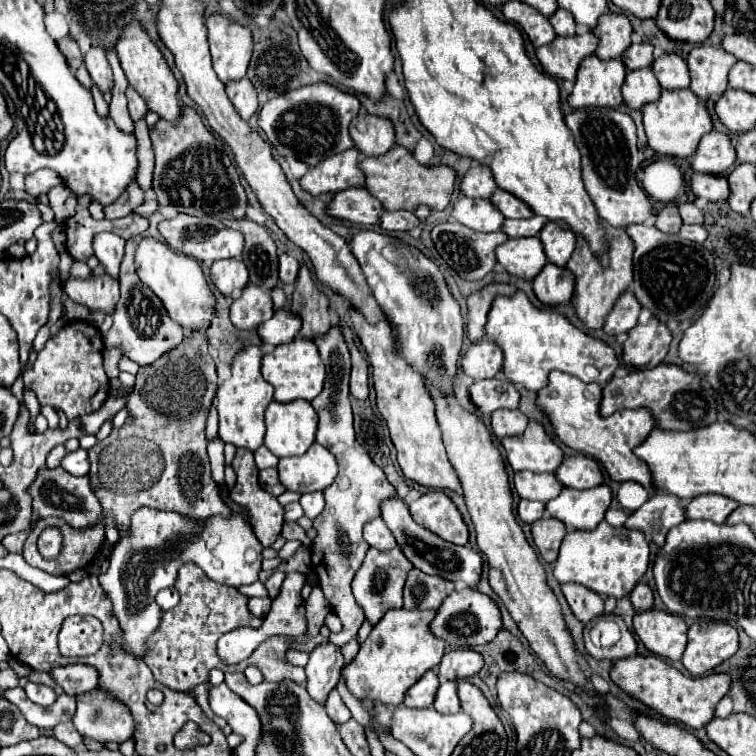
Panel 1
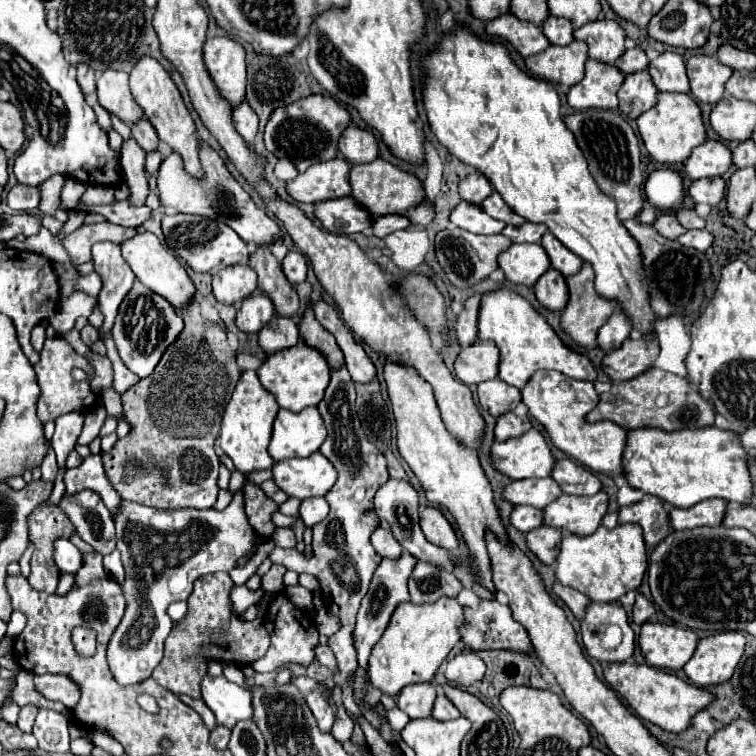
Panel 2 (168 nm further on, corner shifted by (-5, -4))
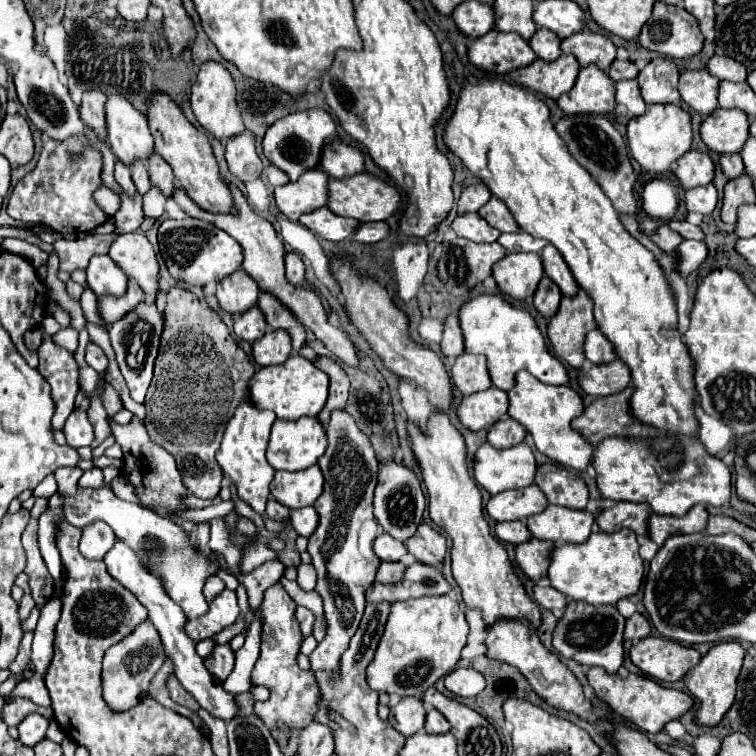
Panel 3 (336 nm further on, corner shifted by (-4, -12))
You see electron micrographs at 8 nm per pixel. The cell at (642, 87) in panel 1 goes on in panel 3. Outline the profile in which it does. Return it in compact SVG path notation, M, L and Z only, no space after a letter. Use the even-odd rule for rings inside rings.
M623 80L617 82L617 94L615 94L617 106L615 106L615 120L619 124L627 124L631 118L641 116L647 110L647 104L641 96L637 80Z

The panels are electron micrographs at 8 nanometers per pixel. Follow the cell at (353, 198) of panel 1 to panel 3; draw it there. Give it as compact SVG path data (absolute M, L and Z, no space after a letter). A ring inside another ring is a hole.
M319 208L315 212L303 214L299 222L307 226L311 232L315 232L317 236L321 236L323 240L333 240L333 242L353 238L353 232L359 226L357 220L337 216L329 208Z

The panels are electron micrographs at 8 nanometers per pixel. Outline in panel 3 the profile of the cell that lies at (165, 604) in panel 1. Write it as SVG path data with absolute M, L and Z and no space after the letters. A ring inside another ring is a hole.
M115 542L115 546L107 552L107 556L103 558L103 562L107 564L107 572L109 572L121 586L129 588L129 590L137 596L137 600L141 600L141 604L147 608L149 618L151 618L151 622L155 624L155 628L157 628L157 632L159 632L159 636L161 636L161 640L163 640L165 652L167 652L167 656L171 658L171 662L173 662L173 666L175 666L173 674L175 674L177 680L183 684L183 688L185 688L185 690L199 702L199 706L201 706L203 710L207 710L211 716L221 718L221 720L225 720L225 722L233 720L233 716L239 714L237 698L235 698L231 692L227 692L227 690L221 686L223 682L217 680L215 676L211 676L209 670L205 668L203 658L195 652L195 640L191 640L191 638L185 634L185 622L187 622L187 618L185 618L183 610L165 594L161 582L157 580L157 576L149 574L149 570L141 564L139 556L137 556L129 546L125 546L123 542Z

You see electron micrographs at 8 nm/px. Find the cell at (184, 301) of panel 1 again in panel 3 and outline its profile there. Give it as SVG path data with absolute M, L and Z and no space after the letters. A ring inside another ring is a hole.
M131 232L131 234L119 234L115 242L111 244L109 256L117 262L117 266L145 292L147 298L157 300L159 296L165 294L161 290L159 282L159 264L157 264L157 254L151 246L151 242L141 234L141 232Z

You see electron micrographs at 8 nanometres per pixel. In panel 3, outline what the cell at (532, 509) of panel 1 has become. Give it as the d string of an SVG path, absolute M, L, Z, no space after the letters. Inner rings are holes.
M517 520L517 522L497 522L495 534L497 534L499 540L511 542L511 544L519 544L519 542L525 542L525 540L531 538L531 532L529 532L529 528L525 528L523 520Z

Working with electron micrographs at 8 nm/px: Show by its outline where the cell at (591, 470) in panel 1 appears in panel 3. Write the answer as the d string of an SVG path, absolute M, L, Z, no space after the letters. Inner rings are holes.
M547 462L537 468L535 484L551 504L583 510L589 502L589 490L581 476L555 462Z

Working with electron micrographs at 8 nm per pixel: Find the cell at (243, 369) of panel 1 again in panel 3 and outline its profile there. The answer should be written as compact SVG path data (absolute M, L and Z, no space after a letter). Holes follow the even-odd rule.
M241 402L237 406L233 418L227 422L227 430L225 430L221 448L217 452L217 462L223 468L223 472L235 482L239 498L243 502L247 502L261 516L265 516L269 484L271 484L273 474L275 474L275 470L265 460L269 432L271 432L271 424L275 422L275 418L277 416L273 416L273 412L253 408L251 402Z

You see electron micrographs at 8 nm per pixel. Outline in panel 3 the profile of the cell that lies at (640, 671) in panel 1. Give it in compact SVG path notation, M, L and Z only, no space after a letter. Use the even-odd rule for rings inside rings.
M589 668L587 678L595 694L601 700L605 700L621 718L633 722L641 732L657 734L665 728L667 722L681 718L687 710L693 708L693 698L689 694L675 688L665 688L657 684L655 680L641 674L619 676L619 674L607 674L603 668Z

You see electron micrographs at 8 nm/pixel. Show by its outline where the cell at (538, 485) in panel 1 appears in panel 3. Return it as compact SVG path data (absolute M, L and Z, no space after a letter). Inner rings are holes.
M535 486L519 488L519 490L505 490L497 496L491 496L487 502L487 512L493 520L527 520L535 516L535 512L543 512L549 506L545 494Z

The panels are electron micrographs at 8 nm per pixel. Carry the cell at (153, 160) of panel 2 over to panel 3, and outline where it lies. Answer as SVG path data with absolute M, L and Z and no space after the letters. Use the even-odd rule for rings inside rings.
M153 184L153 186L149 188L149 192L143 196L143 210L145 210L147 216L159 218L159 216L163 216L163 212L165 212L165 202L167 202L167 198L165 198L165 196L161 194L161 190Z

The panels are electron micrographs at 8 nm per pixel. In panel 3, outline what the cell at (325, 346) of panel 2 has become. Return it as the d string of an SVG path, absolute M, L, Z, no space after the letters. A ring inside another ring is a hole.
M317 356L315 358L315 366L321 368L323 372L327 372L329 376L329 398L327 398L327 404L325 408L321 410L319 414L319 420L323 422L323 426L329 422L329 414L331 410L335 408L343 408L345 402L347 402L347 392L349 392L349 378L345 374L345 370L331 358L327 356Z

